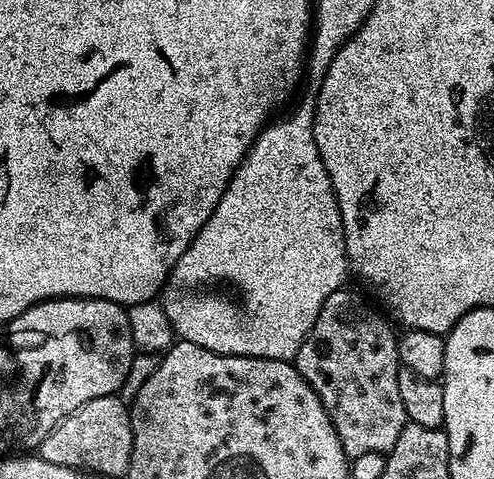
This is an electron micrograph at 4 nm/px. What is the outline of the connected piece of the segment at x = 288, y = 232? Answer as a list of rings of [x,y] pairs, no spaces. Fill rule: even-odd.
[[[308,96],[308,98],[301,99],[296,104],[295,111],[288,118],[274,122],[272,121],[259,131],[259,135],[255,137],[255,143],[251,145],[249,152],[244,156],[243,163],[235,169],[235,175],[229,180],[217,208],[213,208],[213,216],[209,216],[209,220],[205,220],[205,224],[197,232],[197,236],[191,241],[189,248],[185,248],[181,260],[177,260],[177,264],[171,269],[171,275],[168,276],[161,291],[161,303],[174,333],[184,342],[192,342],[218,354],[236,354],[246,358],[268,358],[286,362],[297,356],[297,352],[301,348],[305,336],[313,328],[325,300],[329,300],[329,296],[333,296],[333,292],[344,289],[346,282],[343,281],[346,280],[347,274],[349,275],[349,263],[339,201],[335,195],[333,184],[329,180],[329,172],[321,160],[317,140],[313,136],[314,97]]]

